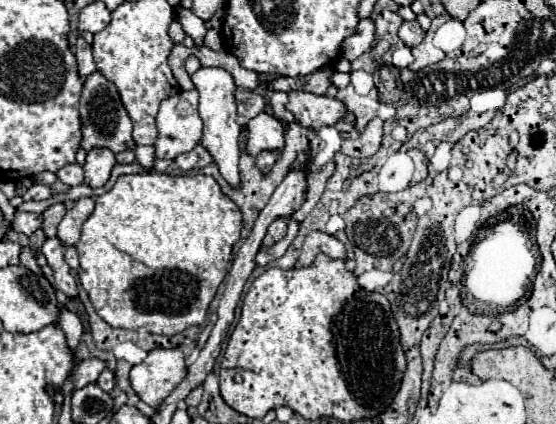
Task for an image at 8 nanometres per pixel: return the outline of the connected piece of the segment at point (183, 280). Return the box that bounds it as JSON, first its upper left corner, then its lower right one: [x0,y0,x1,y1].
[76,173,242,335]

